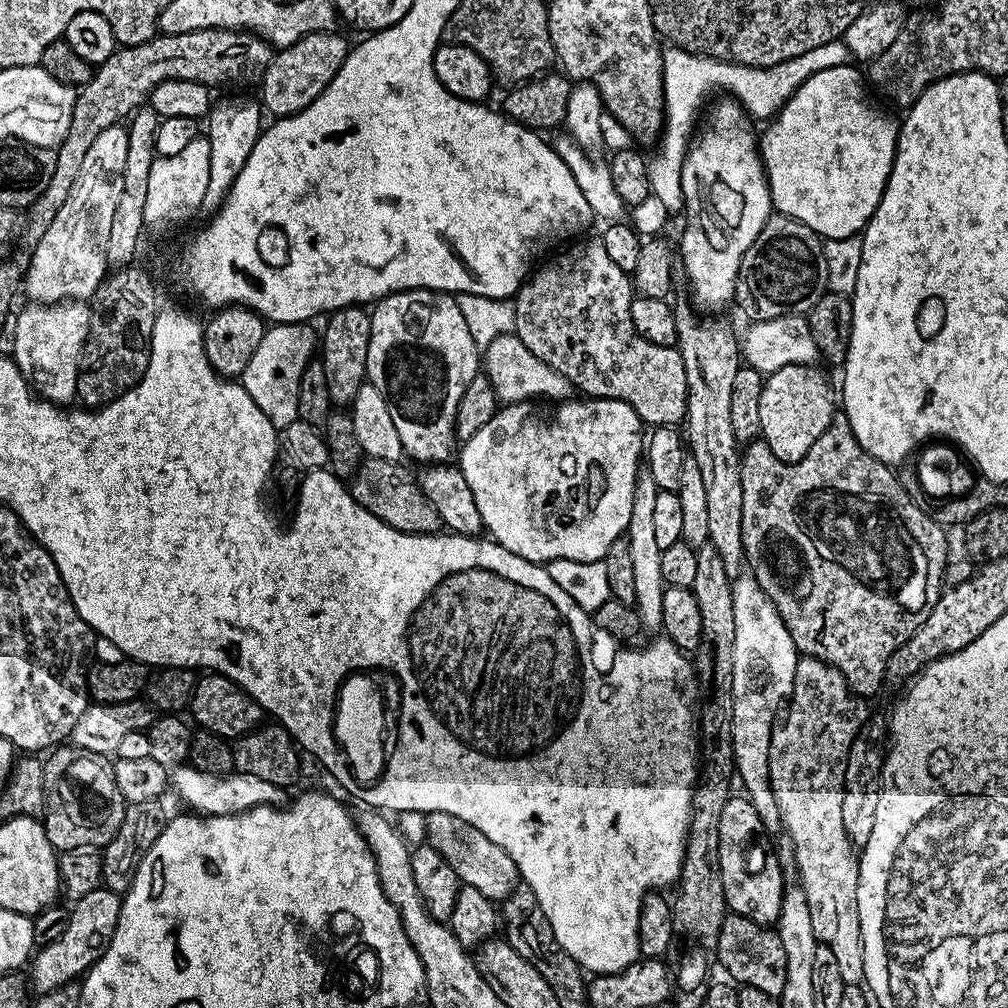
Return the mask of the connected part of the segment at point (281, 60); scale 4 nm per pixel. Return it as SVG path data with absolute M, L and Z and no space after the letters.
M339 31L306 34L289 48L281 48L273 55L258 88L258 96L265 113L273 112L271 115L276 118L292 116L310 106L310 102L314 102L314 98L318 98L318 94L326 90L350 51L350 44L340 35Z

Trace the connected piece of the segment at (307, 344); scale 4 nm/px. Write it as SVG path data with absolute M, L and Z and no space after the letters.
M307 323L272 324L262 342L258 342L258 350L254 350L254 358L250 358L242 377L244 389L277 430L298 418L298 386L318 348L317 333L308 328L311 327Z

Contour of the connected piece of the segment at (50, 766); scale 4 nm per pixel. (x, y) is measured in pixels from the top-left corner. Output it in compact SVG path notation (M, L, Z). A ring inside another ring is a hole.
M72 744L61 745L48 755L44 763L45 810L42 817L47 840L59 853L77 846L103 848L118 832L127 808L125 798L118 790L117 780L114 778L113 763Z

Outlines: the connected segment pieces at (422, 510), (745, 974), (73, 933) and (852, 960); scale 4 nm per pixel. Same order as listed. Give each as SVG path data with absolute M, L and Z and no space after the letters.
M365 457L349 485L352 500L358 502L368 513L386 522L392 529L402 533L435 535L441 531L440 515L420 490L419 483L408 478L405 470L395 461Z
M725 915L718 934L716 959L730 972L730 978L737 985L762 990L762 994L777 998L782 994L782 986L786 986L786 950L779 931L750 918Z
M101 886L90 890L86 898L71 905L66 931L63 932L62 938L43 945L30 961L30 984L37 993L53 992L55 988L73 983L77 978L83 977L96 963L97 958L107 948L110 938L114 938L114 930L120 917L121 899L121 893Z
M801 655L796 661L792 694L788 697L786 707L772 730L770 754L768 755L768 783L772 785L772 793L780 811L780 824L782 828L788 831L788 836L792 839L792 856L796 859L796 872L800 875L798 884L799 887L804 889L806 902L810 906L810 926L814 926L814 934L817 941L823 947L828 948L830 954L834 954L838 965L838 974L842 974L844 985L864 984L864 947L862 946L860 923L858 922L858 874L860 873L860 861L857 849L852 843L852 837L848 835L848 831L842 826L842 790L844 789L844 775L846 774L846 758L850 754L850 746L856 741L856 737L865 731L866 725L869 723L869 721L867 722L868 708L864 704L867 703L848 687L844 676L836 668L831 668L829 664L816 660L812 656Z

